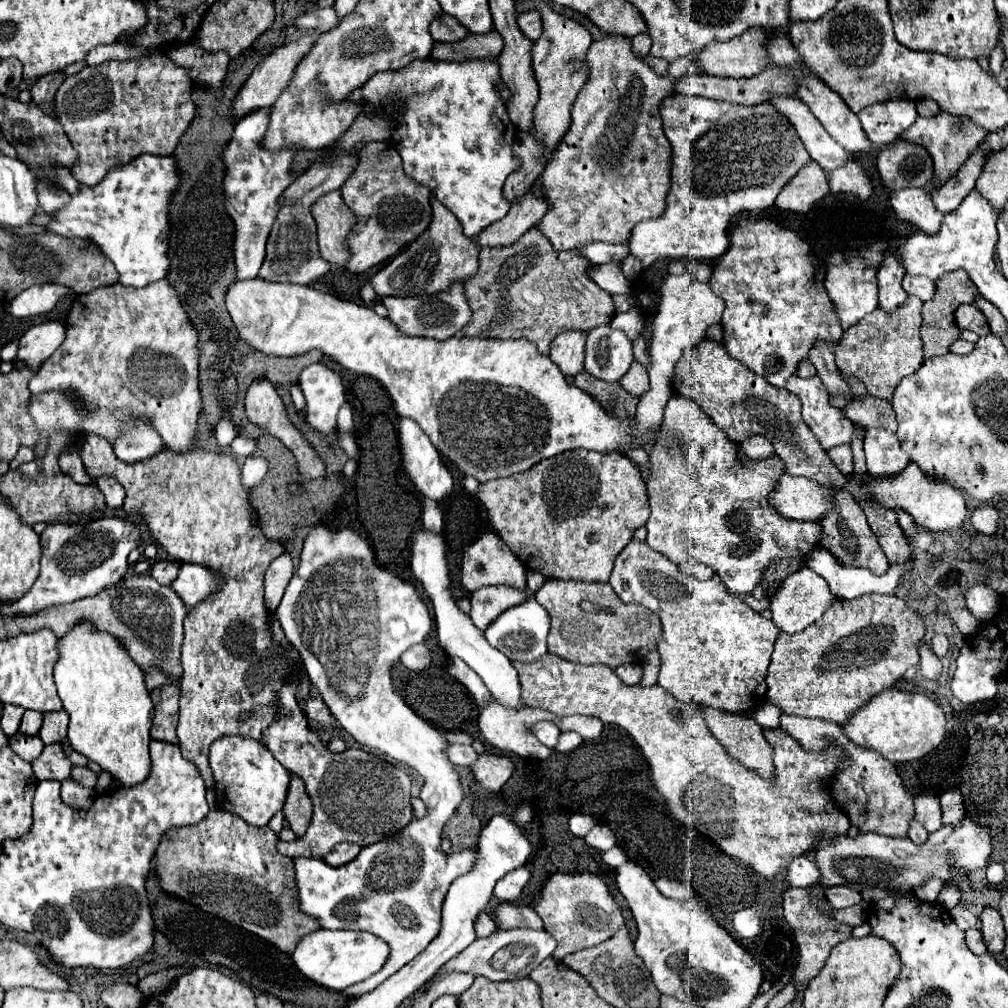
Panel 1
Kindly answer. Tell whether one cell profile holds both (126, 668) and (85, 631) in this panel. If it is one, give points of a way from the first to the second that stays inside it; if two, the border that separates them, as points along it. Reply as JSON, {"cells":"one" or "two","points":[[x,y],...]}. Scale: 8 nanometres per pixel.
{"cells":"one","points":[[115,663]]}

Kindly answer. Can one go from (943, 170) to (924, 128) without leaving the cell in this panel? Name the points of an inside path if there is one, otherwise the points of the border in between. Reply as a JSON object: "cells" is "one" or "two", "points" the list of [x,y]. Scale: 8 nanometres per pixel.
{"cells":"one","points":[[940,159],[938,142]]}

